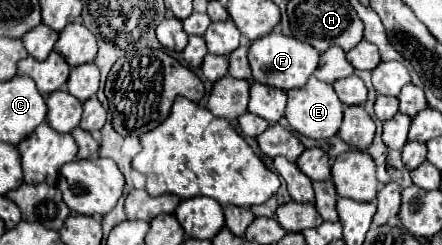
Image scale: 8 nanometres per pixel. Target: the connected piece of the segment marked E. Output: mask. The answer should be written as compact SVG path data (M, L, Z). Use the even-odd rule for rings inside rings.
M309 76L307 84L303 88L289 90L287 96L289 96L289 100L287 100L287 108L285 108L285 118L289 120L289 124L295 132L315 138L315 140L331 138L339 132L341 122L343 122L343 104L337 98L331 84L325 84L325 82L317 80L315 76Z

